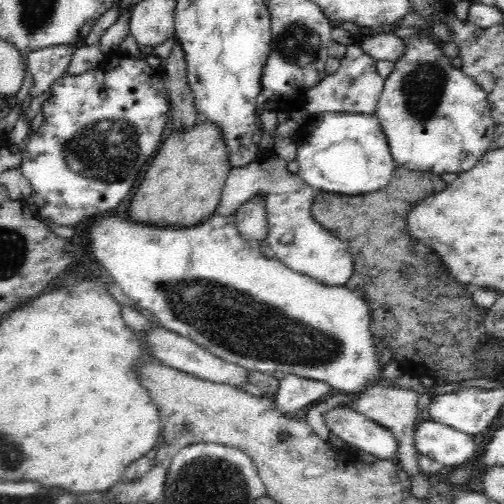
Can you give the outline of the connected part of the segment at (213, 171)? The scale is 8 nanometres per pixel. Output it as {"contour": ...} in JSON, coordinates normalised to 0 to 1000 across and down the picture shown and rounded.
{"contour":[[[397,236],[381,254],[357,254],[321,282],[290,353],[262,395],[258,433],[270,440],[349,444],[349,450],[393,444],[427,419],[460,335],[456,300],[433,250]]]}

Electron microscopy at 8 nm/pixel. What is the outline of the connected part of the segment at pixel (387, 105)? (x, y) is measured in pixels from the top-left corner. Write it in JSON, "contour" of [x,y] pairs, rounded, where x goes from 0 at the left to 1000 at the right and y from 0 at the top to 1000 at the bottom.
{"contour":[[[853,54],[823,56],[812,73],[802,73],[804,103],[786,117],[778,143],[760,163],[744,220],[746,234],[770,276],[776,308],[788,329],[837,341],[925,341],[933,337],[968,298],[980,278],[982,246],[966,187],[942,159],[917,143],[907,123],[881,105]]]}

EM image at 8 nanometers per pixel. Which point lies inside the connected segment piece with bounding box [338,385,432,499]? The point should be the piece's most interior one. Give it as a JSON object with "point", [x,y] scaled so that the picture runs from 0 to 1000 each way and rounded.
{"point":[782,808]}

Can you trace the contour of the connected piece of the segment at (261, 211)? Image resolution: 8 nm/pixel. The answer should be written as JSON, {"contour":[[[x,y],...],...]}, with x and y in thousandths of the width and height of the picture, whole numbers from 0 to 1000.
{"contour":[[[504,389],[492,401],[480,403],[466,431],[468,450],[484,476],[516,482],[528,476],[534,452],[528,409],[522,409],[518,389]]]}

